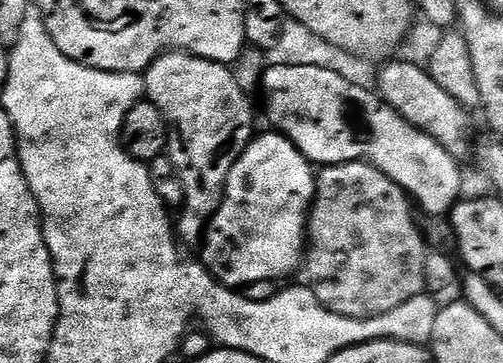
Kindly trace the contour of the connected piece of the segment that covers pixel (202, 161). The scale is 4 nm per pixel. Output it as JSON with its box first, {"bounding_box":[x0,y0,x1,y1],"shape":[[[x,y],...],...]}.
{"bounding_box":[142,52,258,245],"shape":[[[164,52],[160,57],[153,62],[150,67],[142,73],[144,78],[144,91],[147,99],[154,106],[158,106],[158,110],[162,110],[162,114],[168,119],[168,150],[167,155],[171,156],[176,172],[180,175],[180,181],[184,186],[184,207],[179,213],[178,219],[175,221],[174,227],[176,229],[177,237],[185,245],[196,244],[199,245],[204,239],[205,231],[208,227],[208,221],[212,219],[212,216],[218,210],[220,205],[220,198],[228,181],[228,175],[230,170],[234,166],[234,162],[238,162],[238,158],[248,149],[249,144],[252,143],[254,137],[257,135],[258,129],[256,129],[256,112],[252,109],[249,93],[242,90],[242,86],[238,86],[236,81],[236,73],[229,65],[219,64],[213,60],[207,60],[201,56],[191,56],[188,52]]]}

